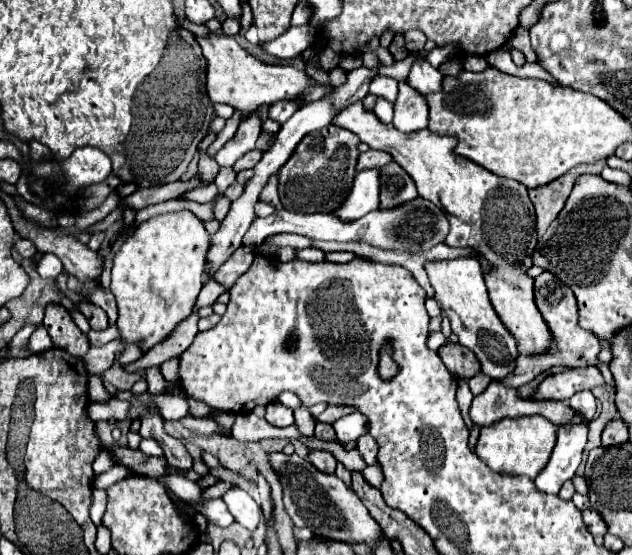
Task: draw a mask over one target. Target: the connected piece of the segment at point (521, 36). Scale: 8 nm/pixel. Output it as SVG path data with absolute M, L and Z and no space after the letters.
M518 26L518 28L516 28L516 32L510 36L510 44L512 44L512 48L520 50L520 52L526 56L526 62L536 62L536 54L532 52L532 46L530 46L528 28Z

